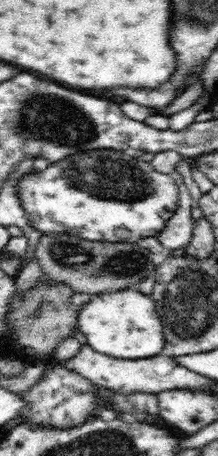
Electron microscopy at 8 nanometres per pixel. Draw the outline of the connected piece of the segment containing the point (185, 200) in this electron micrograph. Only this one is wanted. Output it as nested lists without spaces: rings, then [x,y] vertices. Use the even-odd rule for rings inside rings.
[[[175,175],[176,184],[180,193],[180,208],[178,212],[168,221],[166,227],[158,233],[157,238],[168,250],[186,249],[192,237],[194,237],[194,224],[192,219],[193,198],[189,190],[183,184],[182,179]]]

